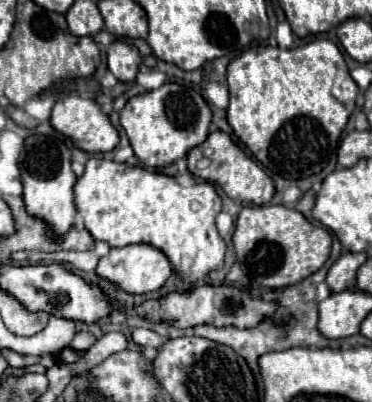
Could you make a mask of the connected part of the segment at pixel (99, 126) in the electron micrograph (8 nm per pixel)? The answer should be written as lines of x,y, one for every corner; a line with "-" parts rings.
66,94
64,98
56,100
52,108
50,124
64,136
72,138
74,144
84,152
110,152
118,144
118,130
112,126
108,114
102,112
100,104
92,98
84,98
78,94

